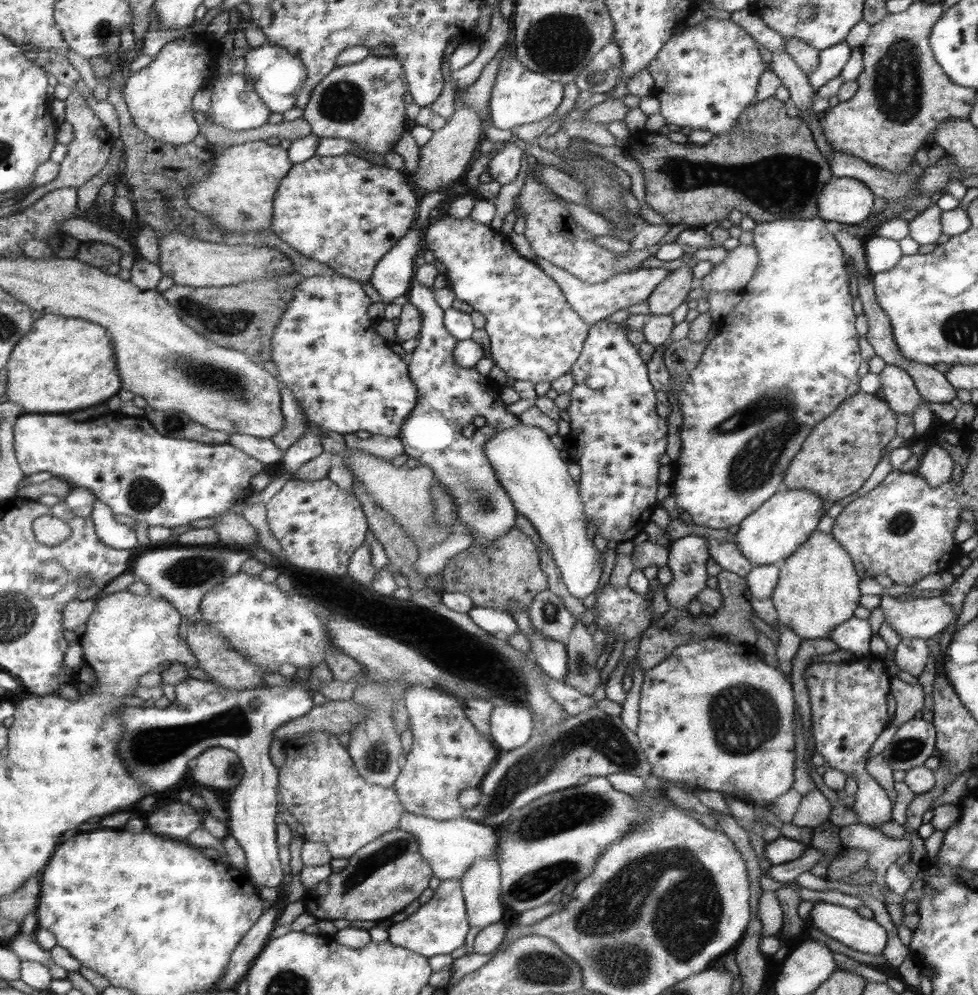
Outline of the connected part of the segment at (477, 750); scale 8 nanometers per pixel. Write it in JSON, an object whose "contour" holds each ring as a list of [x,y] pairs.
{"contour":[[[410,685],[404,702],[411,716],[413,743],[407,765],[393,786],[398,791],[403,810],[433,819],[462,817],[467,809],[459,801],[460,793],[484,784],[498,748],[490,739],[484,738],[467,717],[463,701],[446,691]]]}

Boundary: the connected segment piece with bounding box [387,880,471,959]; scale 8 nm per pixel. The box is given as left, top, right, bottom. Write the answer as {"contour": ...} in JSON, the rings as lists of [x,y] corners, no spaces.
{"contour":[[[442,880],[428,903],[421,905],[417,912],[407,916],[404,921],[392,923],[387,931],[389,941],[396,946],[407,947],[408,950],[430,959],[431,956],[450,954],[458,950],[465,944],[470,929],[461,881]]]}

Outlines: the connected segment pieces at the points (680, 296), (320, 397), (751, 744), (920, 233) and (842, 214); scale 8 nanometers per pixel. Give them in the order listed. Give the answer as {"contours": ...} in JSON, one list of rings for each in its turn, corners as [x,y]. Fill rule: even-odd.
{"contours":[[[[688,265],[678,268],[672,272],[672,275],[668,276],[668,279],[662,281],[647,298],[648,316],[671,315],[684,302],[688,292],[695,285],[693,270]]],[[[348,276],[338,277],[306,277],[295,290],[295,297],[289,301],[288,308],[272,335],[273,362],[278,369],[276,377],[282,386],[292,390],[292,396],[300,403],[307,431],[287,452],[282,455],[280,466],[294,478],[294,474],[312,458],[323,452],[317,430],[334,430],[340,434],[352,434],[366,430],[372,435],[398,437],[401,424],[418,404],[419,391],[410,376],[408,366],[398,354],[390,354],[392,350],[386,346],[381,336],[364,336],[368,328],[376,322],[368,318],[368,306],[371,297],[364,292],[362,284]]],[[[714,638],[690,640],[674,648],[666,660],[645,672],[636,733],[654,777],[728,793],[764,810],[794,788],[794,692],[776,668],[742,650]]],[[[937,189],[930,199],[932,200],[932,205],[909,222],[910,238],[913,238],[920,246],[937,244],[936,241],[942,236],[943,211],[938,207],[938,200],[942,196],[941,189]]],[[[834,177],[820,194],[820,218],[832,226],[857,225],[871,218],[873,202],[874,194],[862,182]]]]}

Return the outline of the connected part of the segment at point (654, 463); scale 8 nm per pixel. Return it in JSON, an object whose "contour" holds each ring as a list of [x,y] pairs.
{"contour":[[[599,320],[591,325],[587,340],[571,373],[575,378],[571,390],[571,403],[567,408],[570,416],[571,432],[562,438],[572,458],[581,468],[580,490],[584,501],[584,514],[587,524],[596,526],[596,535],[602,535],[608,542],[633,541],[642,528],[650,522],[650,514],[656,502],[656,484],[660,472],[660,460],[667,454],[666,420],[656,414],[656,392],[650,381],[650,371],[644,362],[639,347],[632,345],[627,330],[620,323]]]}

